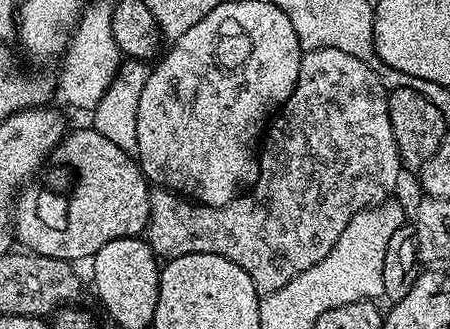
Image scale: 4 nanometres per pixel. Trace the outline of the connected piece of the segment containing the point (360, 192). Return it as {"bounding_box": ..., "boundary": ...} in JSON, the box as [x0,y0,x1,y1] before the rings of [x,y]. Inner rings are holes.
{"bounding_box":[145,49,401,295],"boundary":[[[336,49],[306,50],[301,59],[297,83],[293,87],[289,99],[279,106],[265,130],[259,150],[259,178],[250,189],[240,193],[238,197],[234,197],[232,201],[221,207],[192,203],[188,198],[180,197],[179,194],[162,187],[150,190],[151,206],[149,207],[145,240],[151,246],[151,250],[155,252],[156,258],[170,259],[194,253],[221,255],[225,259],[237,263],[237,267],[241,267],[241,271],[245,271],[245,275],[249,275],[249,279],[253,279],[253,287],[260,295],[266,295],[285,287],[285,283],[297,279],[297,275],[301,275],[301,271],[309,271],[309,267],[321,263],[321,259],[325,259],[325,255],[329,255],[333,243],[337,243],[337,239],[341,239],[341,231],[345,231],[345,227],[349,227],[349,219],[353,219],[353,215],[357,215],[362,209],[388,200],[394,194],[391,192],[394,191],[395,184],[399,181],[399,173],[401,174],[397,143],[393,139],[393,127],[389,123],[388,90],[379,81],[379,73],[371,68],[372,66],[368,62],[357,59],[353,55],[345,55],[345,51]]]}

